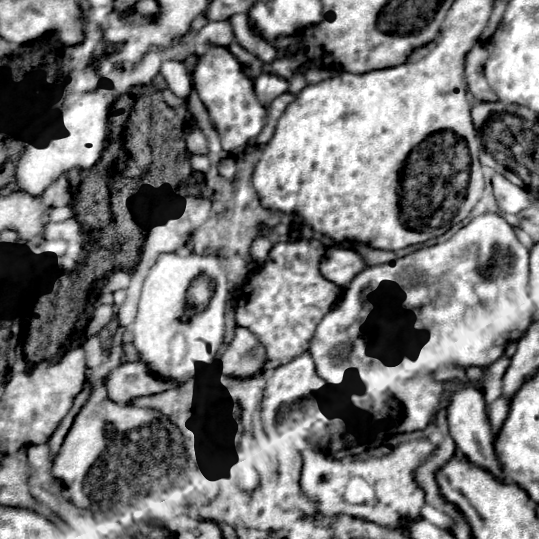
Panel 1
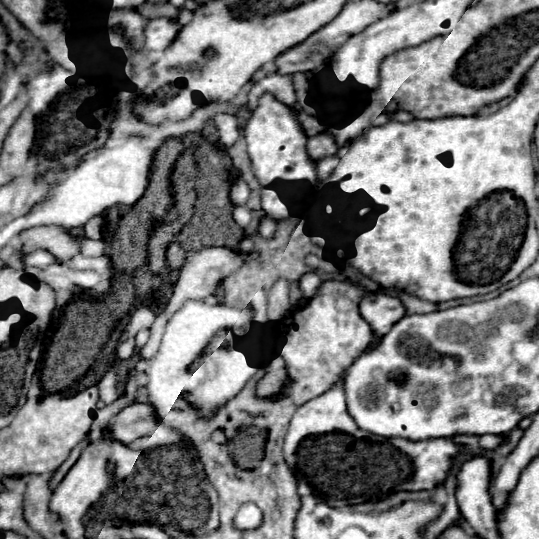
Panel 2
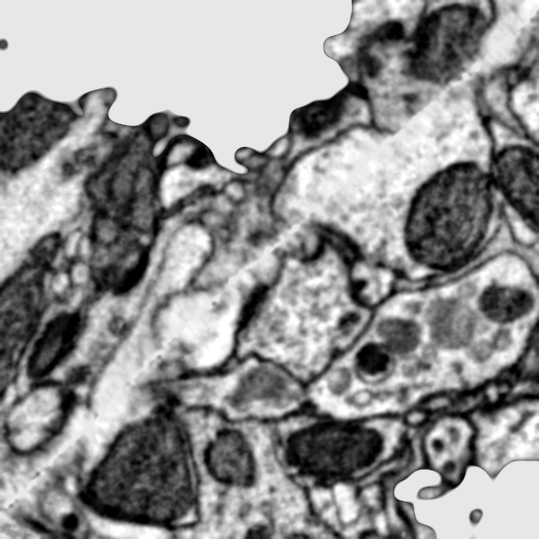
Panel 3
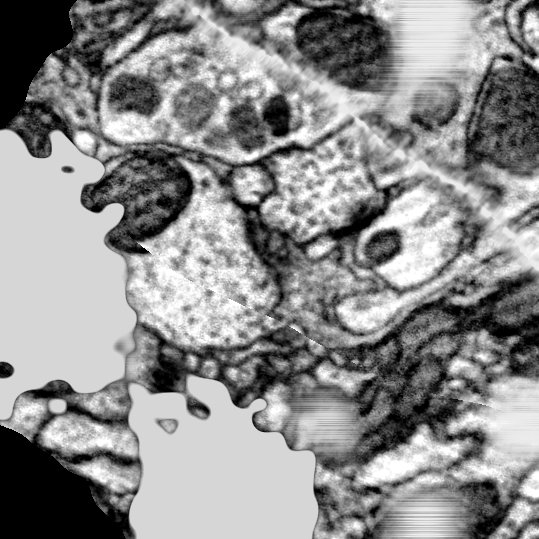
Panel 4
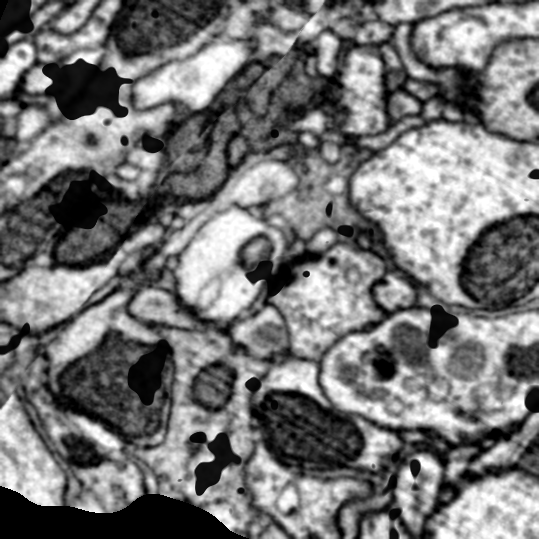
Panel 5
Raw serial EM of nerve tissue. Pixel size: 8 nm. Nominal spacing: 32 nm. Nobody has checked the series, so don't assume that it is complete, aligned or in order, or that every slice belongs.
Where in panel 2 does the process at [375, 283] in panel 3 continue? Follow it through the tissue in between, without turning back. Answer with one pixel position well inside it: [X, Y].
[380, 311]

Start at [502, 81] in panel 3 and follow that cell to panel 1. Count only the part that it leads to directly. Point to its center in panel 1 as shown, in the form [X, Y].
[474, 66]

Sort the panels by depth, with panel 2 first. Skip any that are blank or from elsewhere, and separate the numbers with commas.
2, 1, 5, 4, 3

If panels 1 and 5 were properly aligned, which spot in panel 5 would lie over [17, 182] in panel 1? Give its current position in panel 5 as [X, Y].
[124, 93]

